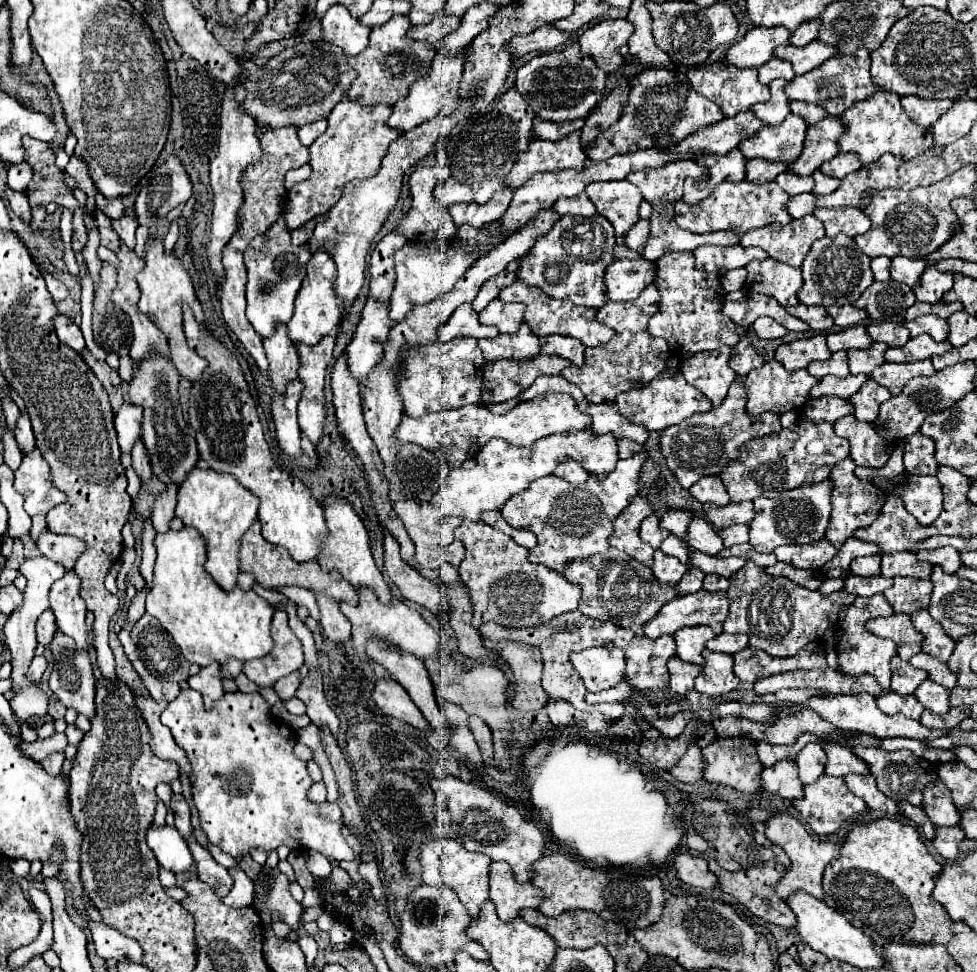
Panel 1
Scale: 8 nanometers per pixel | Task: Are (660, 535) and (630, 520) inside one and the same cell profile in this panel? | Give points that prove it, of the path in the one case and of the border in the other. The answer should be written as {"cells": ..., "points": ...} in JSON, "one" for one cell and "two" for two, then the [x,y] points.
{"cells":"two","points":[[654,514],[647,516],[642,521],[639,534],[642,541],[650,544],[652,549],[655,550]]}

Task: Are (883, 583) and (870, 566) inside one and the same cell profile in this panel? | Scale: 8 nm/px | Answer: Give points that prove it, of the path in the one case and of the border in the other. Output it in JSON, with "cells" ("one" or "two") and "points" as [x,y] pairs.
{"cells":"two","points":[[851,574],[861,575],[862,577],[873,577],[881,574]]}

